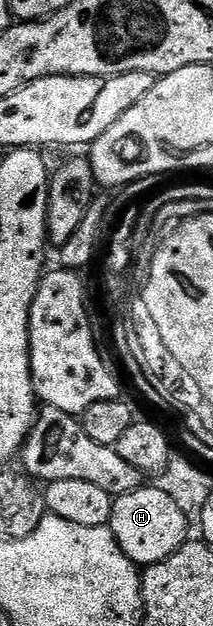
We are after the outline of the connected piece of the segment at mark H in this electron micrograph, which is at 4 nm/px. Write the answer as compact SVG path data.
M146 484L136 492L128 492L114 499L109 527L122 551L142 568L172 556L172 552L188 540L188 523L184 512L180 512L180 508L176 508L176 500L172 500L172 496L157 485Z

